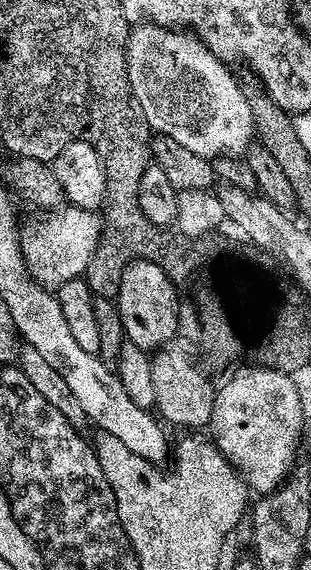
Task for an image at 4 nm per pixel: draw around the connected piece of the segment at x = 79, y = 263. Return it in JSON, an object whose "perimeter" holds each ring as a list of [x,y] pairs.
{"perimeter":[[[61,205],[47,213],[36,213],[33,219],[23,220],[20,227],[20,248],[26,261],[28,277],[55,292],[66,281],[81,278],[98,249],[102,219],[92,211],[79,211],[76,207]]]}

